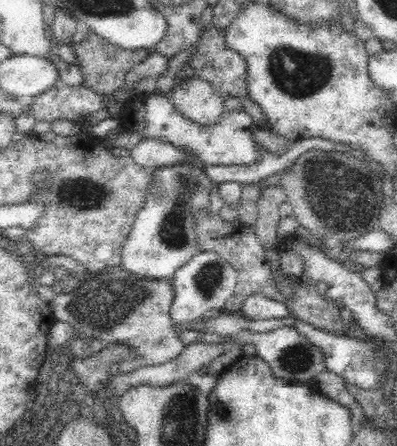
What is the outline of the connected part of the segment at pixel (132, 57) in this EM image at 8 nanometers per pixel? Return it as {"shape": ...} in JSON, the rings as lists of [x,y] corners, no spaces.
{"shape":[[[87,29],[89,35],[85,40],[79,43],[70,43],[74,56],[78,60],[77,65],[82,71],[84,81],[83,86],[92,89],[96,94],[101,96],[114,95],[119,88],[123,87],[125,74],[140,62],[143,62],[148,56],[146,48],[127,50],[116,46],[105,40],[102,36],[95,34],[92,30]]]}

